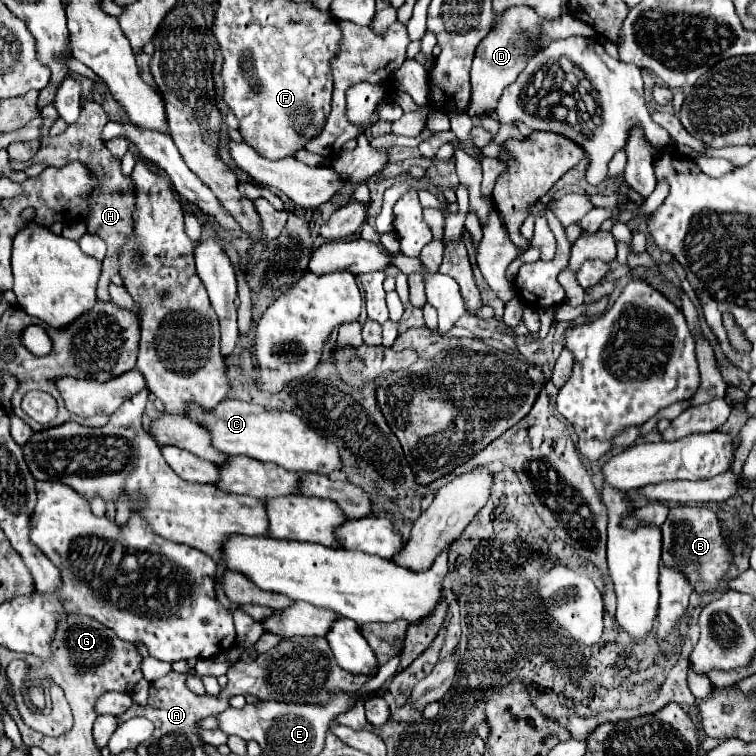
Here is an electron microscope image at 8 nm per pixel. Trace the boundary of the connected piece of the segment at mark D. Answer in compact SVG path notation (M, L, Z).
M511 7L511 9L503 11L503 15L497 17L495 25L487 33L487 37L483 37L483 41L479 43L479 47L475 51L475 61L471 67L471 105L469 105L467 113L471 117L477 117L483 111L493 111L503 89L519 77L523 67L529 63L531 55L535 55L535 51L541 45L547 45L551 41L571 37L571 35L597 37L593 27L587 27L587 23L583 23L575 17L559 17L559 19L551 19L551 21L541 21L533 9Z

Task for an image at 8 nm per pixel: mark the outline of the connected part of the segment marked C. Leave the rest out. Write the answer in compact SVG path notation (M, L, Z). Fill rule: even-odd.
M227 397L211 411L199 411L199 407L191 407L189 419L201 427L207 427L207 431L211 431L211 445L225 455L245 455L257 461L271 461L297 473L319 471L323 467L325 475L331 475L341 467L337 447L309 429L295 413L273 411L255 403Z

